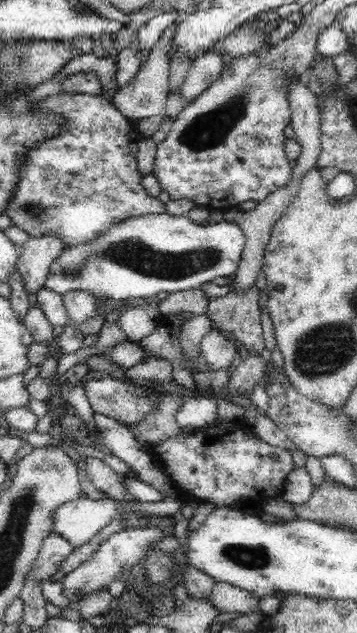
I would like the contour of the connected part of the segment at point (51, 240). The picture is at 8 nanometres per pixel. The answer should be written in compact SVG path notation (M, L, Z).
M29 237L28 243L20 247L17 274L26 295L34 297L46 288L50 267L63 251L61 241L55 237Z

